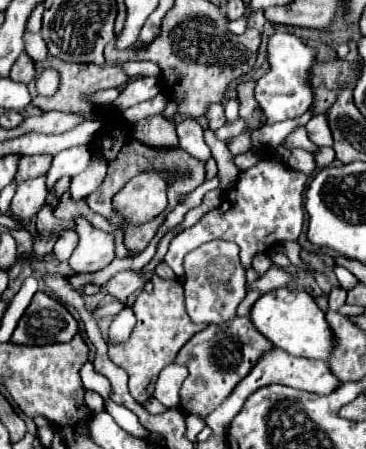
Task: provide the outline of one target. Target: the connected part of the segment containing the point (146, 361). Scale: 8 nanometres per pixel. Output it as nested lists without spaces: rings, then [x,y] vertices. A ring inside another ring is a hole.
[[[153,276],[153,292],[141,292],[133,302],[133,312],[137,318],[137,324],[131,332],[131,338],[121,344],[109,344],[109,358],[121,366],[129,374],[129,392],[139,402],[145,404],[155,390],[157,376],[161,368],[177,358],[177,352],[185,346],[185,342],[203,330],[205,326],[197,326],[187,310],[185,310],[185,296],[179,282],[169,282],[159,276]]]

